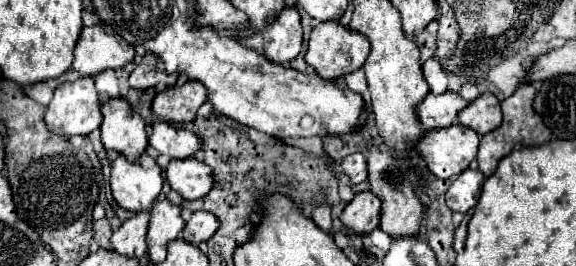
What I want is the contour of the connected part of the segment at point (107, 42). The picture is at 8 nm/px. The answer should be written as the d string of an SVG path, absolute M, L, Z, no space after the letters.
M108 24L82 28L74 48L72 68L80 76L94 76L106 68L122 68L134 58L134 48L122 40Z

